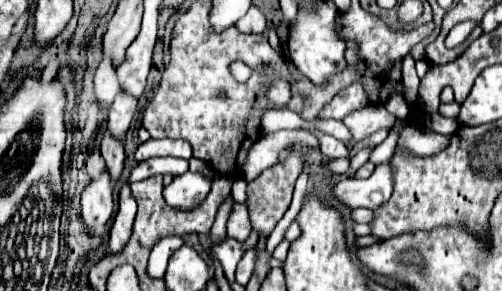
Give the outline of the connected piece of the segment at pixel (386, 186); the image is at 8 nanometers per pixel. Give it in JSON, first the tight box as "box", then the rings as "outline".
{"box":[335,161,393,209],"outline":[[[385,161],[377,165],[369,179],[343,179],[335,185],[335,195],[349,207],[377,209],[389,201],[393,193],[393,165]]]}

